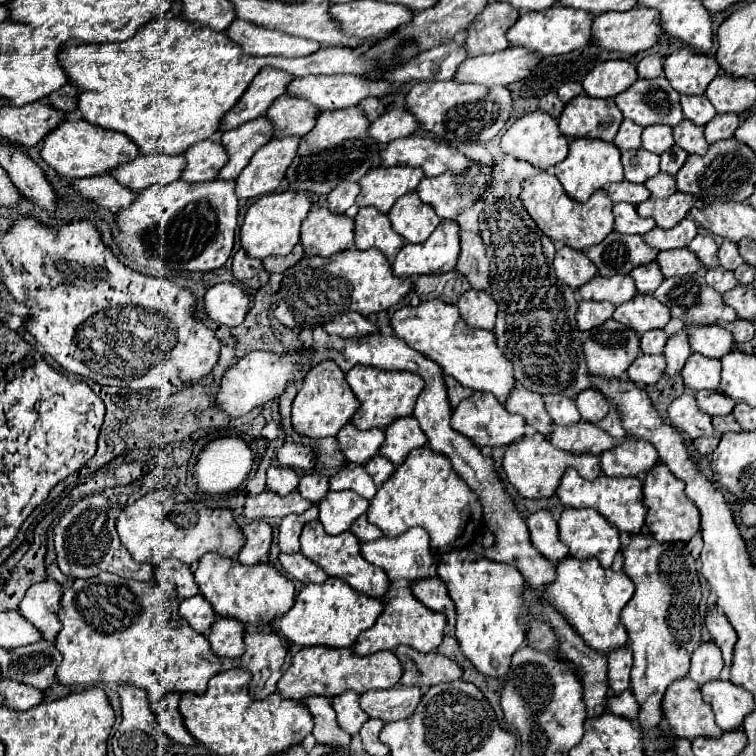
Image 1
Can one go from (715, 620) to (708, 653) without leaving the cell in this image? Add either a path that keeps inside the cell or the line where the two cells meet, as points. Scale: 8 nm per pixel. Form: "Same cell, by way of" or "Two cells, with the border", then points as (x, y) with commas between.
Two cells, with the border (712, 640), (713, 643), (721, 650), (722, 658), (724, 661), (723, 673)

